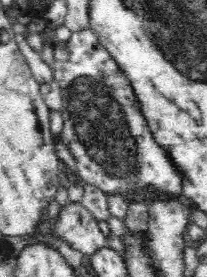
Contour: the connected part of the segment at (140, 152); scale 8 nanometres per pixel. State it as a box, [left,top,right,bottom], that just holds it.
[51,28,183,201]

